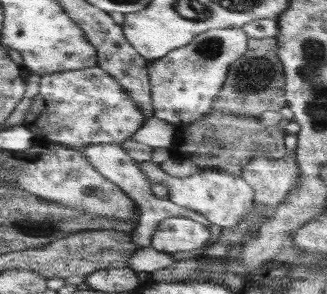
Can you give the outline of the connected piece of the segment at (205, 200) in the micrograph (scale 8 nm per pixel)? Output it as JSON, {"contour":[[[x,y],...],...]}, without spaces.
{"contour":[[[151,160],[138,162],[137,169],[144,173],[144,177],[148,177],[151,186],[154,183],[162,183],[168,189],[168,197],[172,203],[206,217],[215,231],[240,223],[253,207],[254,188],[241,177],[235,177],[226,171],[206,170],[188,177],[174,177],[162,171],[159,165]]]}

